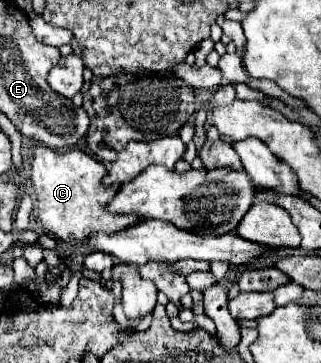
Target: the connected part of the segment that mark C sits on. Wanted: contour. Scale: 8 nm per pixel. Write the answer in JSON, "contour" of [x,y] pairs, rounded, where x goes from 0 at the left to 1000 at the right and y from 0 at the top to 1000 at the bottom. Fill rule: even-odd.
{"contour":[[[115,399],[103,410],[103,433],[97,433],[97,499],[103,499],[115,559],[121,559],[121,609],[134,614],[140,636],[165,642],[184,664],[240,669],[240,664],[271,664],[290,642],[364,642],[377,631],[402,631],[402,620],[439,614],[445,609],[439,598],[340,587],[327,576],[327,565],[358,543],[358,532],[377,515],[377,510],[340,510],[340,515],[321,510],[315,493],[327,488],[327,477],[333,477],[333,460],[315,444],[271,427],[265,416],[252,416],[252,410],[221,410],[221,416],[184,421],[171,410]]]}

